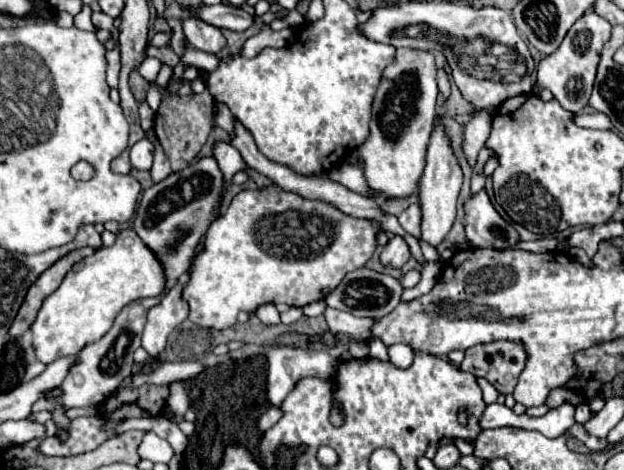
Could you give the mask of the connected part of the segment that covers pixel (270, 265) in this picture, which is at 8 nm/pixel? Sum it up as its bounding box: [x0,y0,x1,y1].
[182,186,376,330]

